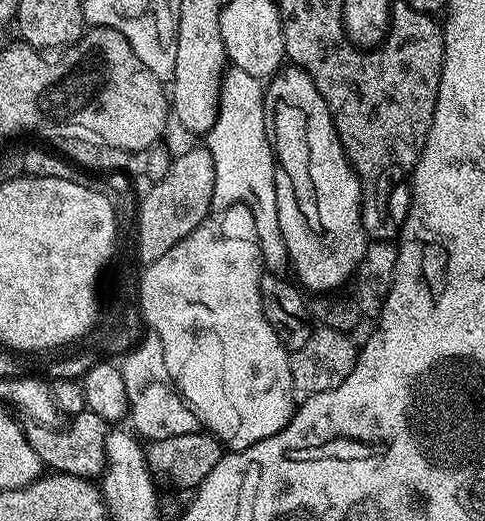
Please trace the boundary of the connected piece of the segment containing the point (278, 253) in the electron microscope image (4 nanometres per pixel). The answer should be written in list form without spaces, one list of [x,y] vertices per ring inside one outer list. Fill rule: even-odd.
[[[223,89],[218,119],[214,127],[205,135],[205,149],[214,161],[214,195],[210,201],[215,211],[226,210],[237,202],[247,202],[254,217],[254,230],[258,248],[262,251],[265,269],[281,271],[287,261],[286,245],[278,223],[276,208],[276,159],[270,135],[266,129],[266,104],[264,94],[259,90]]]

